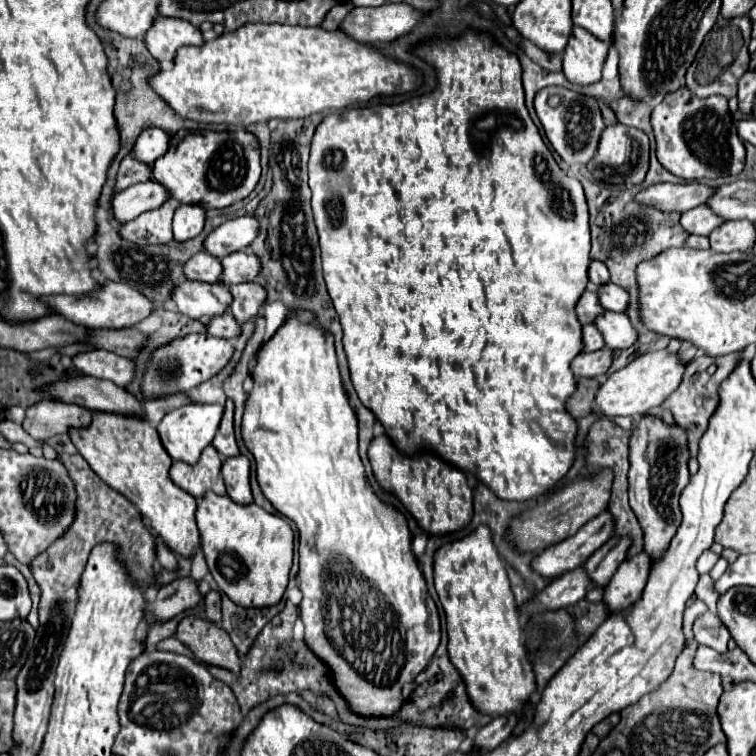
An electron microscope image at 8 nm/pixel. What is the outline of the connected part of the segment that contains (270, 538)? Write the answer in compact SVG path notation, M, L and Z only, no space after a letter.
M209 491L197 505L195 521L201 533L201 549L205 553L209 571L225 595L229 595L241 607L271 607L281 601L293 559L293 529L283 517L271 515L255 503L237 505L233 499L229 499L229 495L215 495Z

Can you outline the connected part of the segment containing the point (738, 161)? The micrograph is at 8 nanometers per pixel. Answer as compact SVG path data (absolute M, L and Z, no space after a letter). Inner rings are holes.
M685 85L667 93L651 113L651 127L657 141L657 161L673 175L693 179L717 179L739 175L745 165L745 147L737 137L735 119L727 109L727 99L713 95L709 99L693 97Z

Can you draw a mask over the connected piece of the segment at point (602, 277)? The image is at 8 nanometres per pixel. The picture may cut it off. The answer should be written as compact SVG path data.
M591 261L591 265L589 265L589 279L591 279L591 283L597 285L597 287L609 283L611 277L609 277L609 271L607 271L605 263L601 263L601 261Z

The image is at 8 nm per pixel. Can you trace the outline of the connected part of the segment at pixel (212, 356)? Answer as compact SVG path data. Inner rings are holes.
M195 333L187 335L183 339L175 339L171 345L161 347L153 353L153 359L149 363L149 369L143 377L143 393L145 395L157 395L157 393L179 393L193 389L213 375L217 375L233 357L233 343L219 339L219 337L209 337L207 333Z

